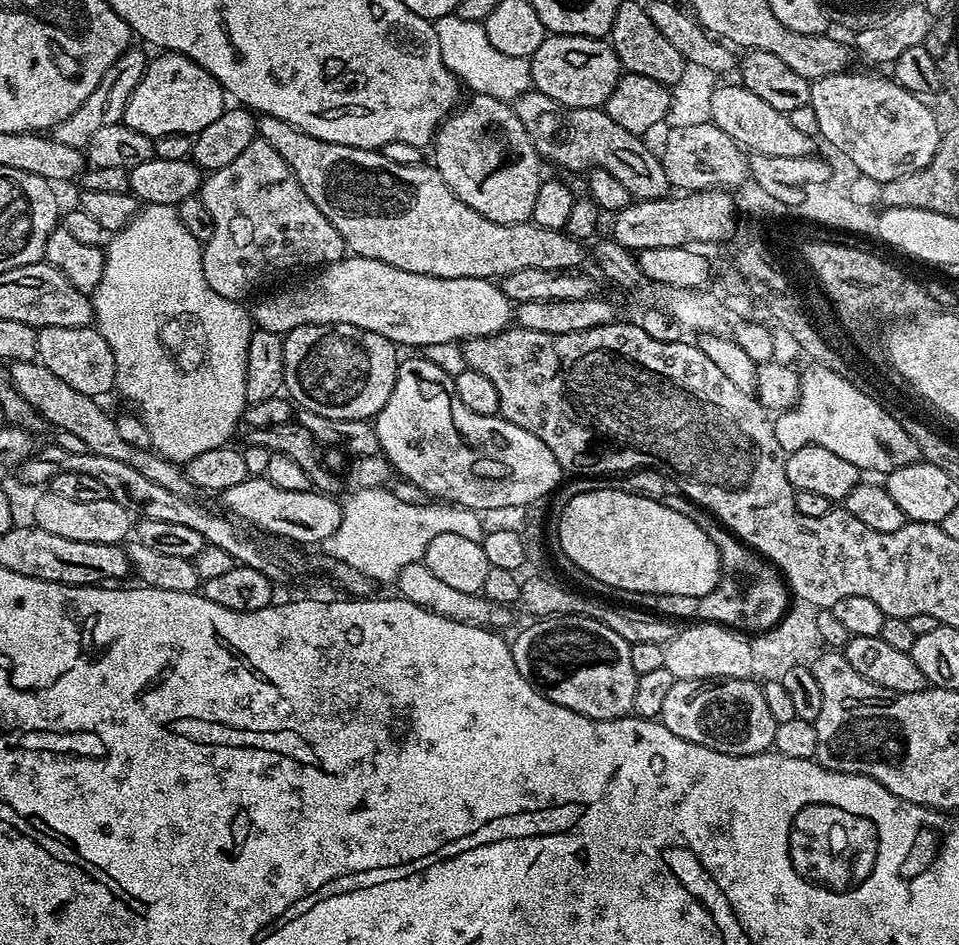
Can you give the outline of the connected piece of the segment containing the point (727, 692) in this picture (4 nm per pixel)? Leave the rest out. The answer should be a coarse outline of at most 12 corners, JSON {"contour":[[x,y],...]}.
{"contour":[[752,678],[676,680],[658,719],[731,756],[777,726]]}

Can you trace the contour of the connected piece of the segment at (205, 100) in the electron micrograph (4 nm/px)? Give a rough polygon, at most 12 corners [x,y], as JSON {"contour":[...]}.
{"contour":[[189,56],[149,59],[122,123],[192,136],[225,90]]}

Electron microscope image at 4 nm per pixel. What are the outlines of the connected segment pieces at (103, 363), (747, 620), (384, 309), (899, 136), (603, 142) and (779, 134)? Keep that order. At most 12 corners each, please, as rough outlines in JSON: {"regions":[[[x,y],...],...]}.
{"regions":[[[95,327],[36,333],[36,360],[104,398],[116,363]],[[701,508],[720,559],[695,619],[741,634],[776,625],[790,589],[776,565]],[[351,254],[251,305],[253,325],[349,324],[397,346],[497,336],[499,283]],[[872,72],[811,81],[820,136],[880,185],[922,170],[942,127]],[[535,90],[514,107],[536,153],[606,170],[638,200],[670,185],[659,155],[604,108]],[[739,82],[710,97],[710,121],[747,150],[813,155],[813,137],[790,126]]]}

